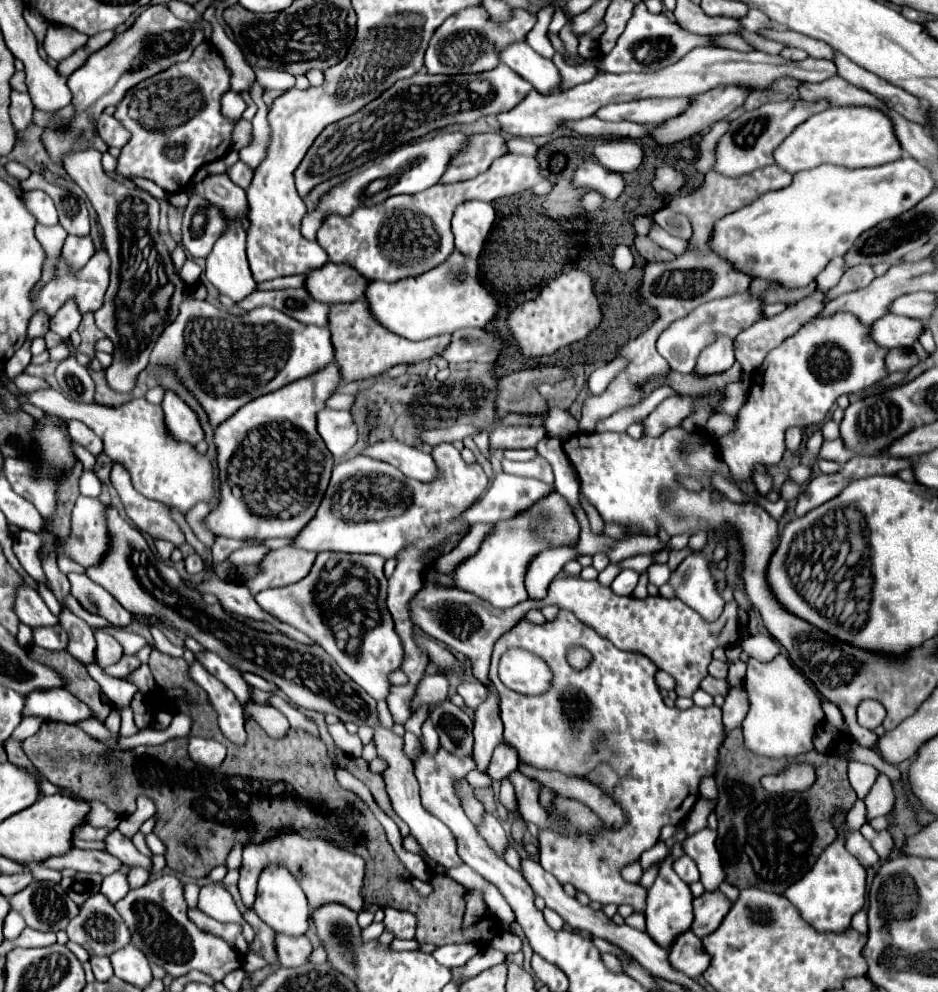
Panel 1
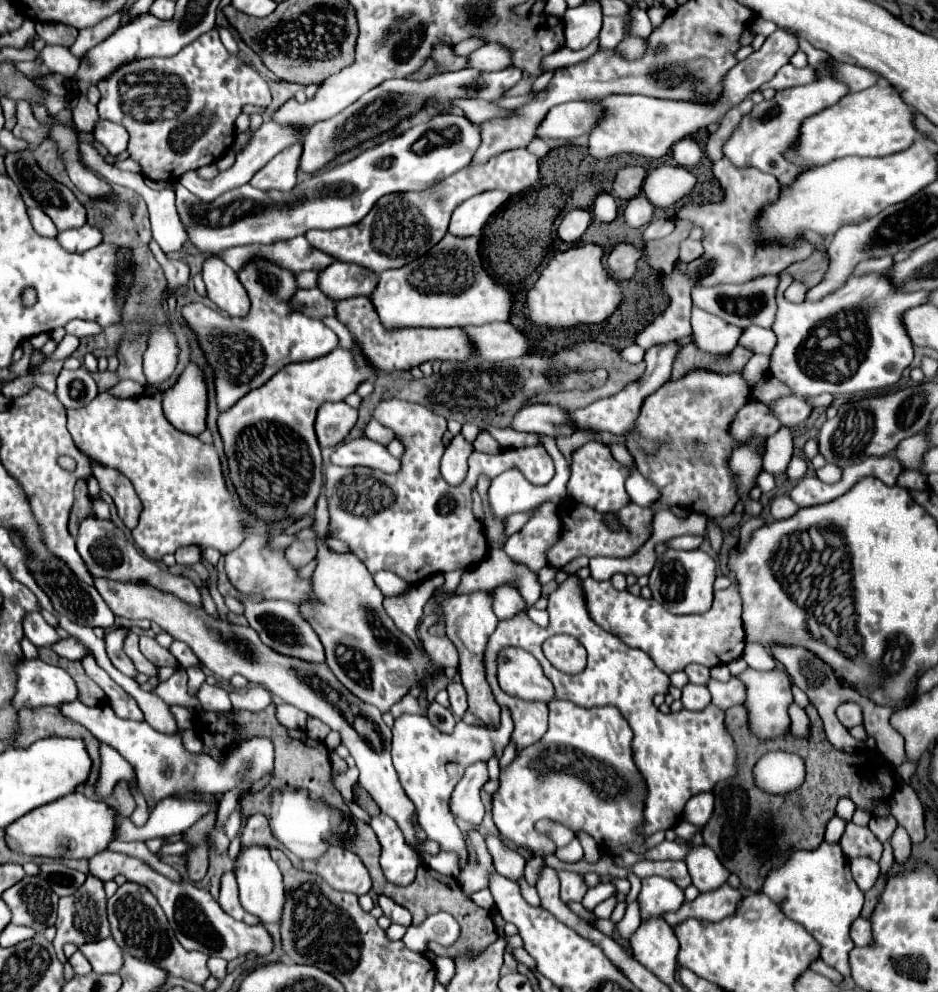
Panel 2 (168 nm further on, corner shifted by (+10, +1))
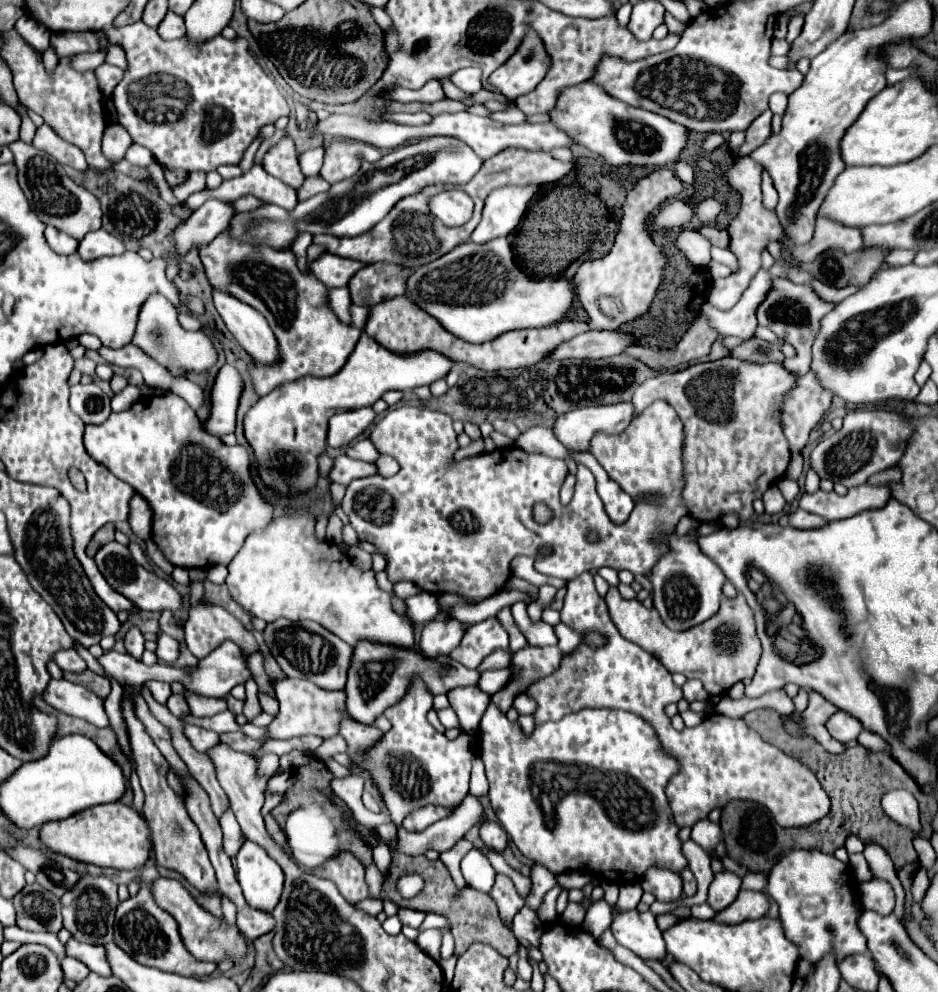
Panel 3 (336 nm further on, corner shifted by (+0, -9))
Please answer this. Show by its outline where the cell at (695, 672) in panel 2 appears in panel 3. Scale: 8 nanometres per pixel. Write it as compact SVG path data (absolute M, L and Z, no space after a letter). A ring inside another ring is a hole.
M692 678L692 680L686 680L686 684L682 686L682 692L684 692L684 698L688 702L694 702L694 700L708 700L708 692L704 690L702 682L698 678Z

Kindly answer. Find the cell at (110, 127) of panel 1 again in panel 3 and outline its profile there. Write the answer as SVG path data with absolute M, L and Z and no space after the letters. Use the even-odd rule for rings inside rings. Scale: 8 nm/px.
M132 144L132 146L126 150L124 160L132 162L132 164L136 164L136 166L148 166L148 164L152 164L152 154L150 154L144 146Z

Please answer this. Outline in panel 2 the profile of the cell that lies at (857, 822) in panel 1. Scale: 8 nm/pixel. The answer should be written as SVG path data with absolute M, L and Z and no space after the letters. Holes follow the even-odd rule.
M822 842L816 850L798 850L788 856L788 860L766 874L762 892L772 898L774 904L786 914L786 918L802 924L808 934L820 944L820 958L836 968L842 976L850 976L848 954L854 948L850 938L850 926L860 916L864 894L858 890L848 860L838 844Z

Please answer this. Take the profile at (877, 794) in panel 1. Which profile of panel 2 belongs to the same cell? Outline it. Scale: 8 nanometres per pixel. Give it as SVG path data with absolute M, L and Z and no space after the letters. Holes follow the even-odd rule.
M830 820L828 822L828 826L826 826L826 836L824 836L824 840L828 842L828 844L838 844L840 842L840 836L842 836L842 832L844 832L844 822L842 820Z

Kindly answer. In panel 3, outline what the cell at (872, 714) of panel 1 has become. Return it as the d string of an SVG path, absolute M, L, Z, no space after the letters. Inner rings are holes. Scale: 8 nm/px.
M836 712L828 720L828 730L832 736L836 736L836 740L850 742L850 740L856 740L856 736L864 730L864 726L858 718L850 716L848 712Z

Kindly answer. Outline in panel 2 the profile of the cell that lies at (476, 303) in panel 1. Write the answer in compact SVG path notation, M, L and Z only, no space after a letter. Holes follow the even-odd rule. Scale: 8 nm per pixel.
M446 234L422 258L396 270L384 270L374 294L370 296L382 324L386 328L462 328L508 322L512 310L512 292L498 284L484 270L478 246L478 236L460 238Z

